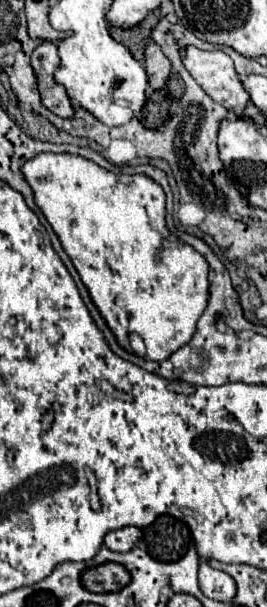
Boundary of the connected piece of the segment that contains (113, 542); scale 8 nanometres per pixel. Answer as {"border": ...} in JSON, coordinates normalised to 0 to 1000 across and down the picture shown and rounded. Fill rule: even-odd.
{"border":[[[476,867],[476,870],[446,870],[446,873],[416,873],[401,883],[393,883],[393,900],[408,906],[431,906],[431,909],[476,909],[498,903],[506,890],[528,883],[528,873],[506,870],[506,867]]]}

